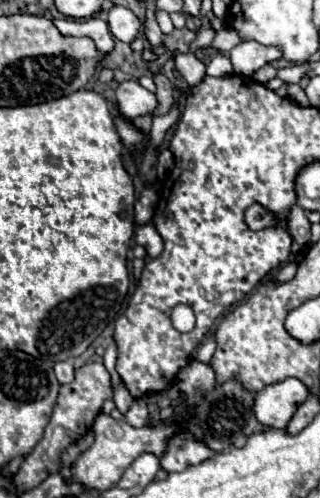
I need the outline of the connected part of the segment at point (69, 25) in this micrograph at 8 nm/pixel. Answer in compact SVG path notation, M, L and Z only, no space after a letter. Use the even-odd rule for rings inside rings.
M57 18L53 20L55 26L59 28L61 34L65 36L89 36L93 38L95 46L101 50L101 52L111 52L115 42L113 42L113 36L109 32L109 26L99 20L99 18L89 18L89 20L67 20L67 18Z

